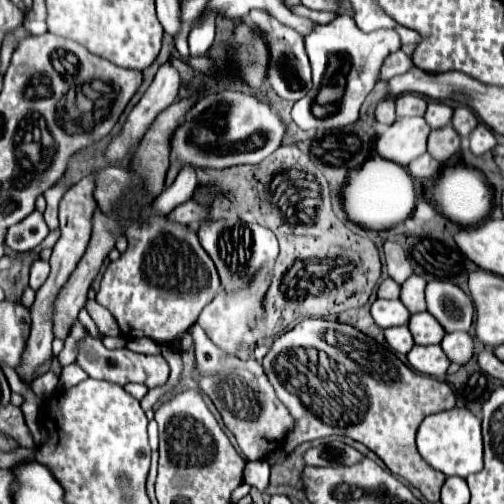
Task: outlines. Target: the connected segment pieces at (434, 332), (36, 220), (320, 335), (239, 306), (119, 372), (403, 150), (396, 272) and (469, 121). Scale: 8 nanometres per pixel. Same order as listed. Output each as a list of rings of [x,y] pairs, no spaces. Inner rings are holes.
[[[414,313],[408,321],[408,329],[412,331],[414,343],[418,345],[432,345],[432,343],[440,343],[444,337],[444,329],[440,327],[440,323],[430,315],[430,313]]]
[[[32,211],[26,219],[16,223],[14,227],[8,229],[6,235],[6,245],[14,253],[28,253],[34,247],[38,247],[48,235],[48,227],[44,223],[44,217],[40,211]]]
[[[304,319],[294,329],[282,333],[274,341],[262,365],[270,383],[276,389],[278,399],[288,407],[290,415],[296,419],[296,427],[284,443],[284,449],[288,453],[304,441],[312,441],[326,435],[346,435],[372,449],[394,475],[414,485],[430,503],[440,501],[440,487],[446,475],[432,469],[420,457],[414,437],[420,421],[426,415],[446,411],[456,405],[456,397],[452,395],[452,389],[446,381],[438,381],[436,377],[412,371],[388,347],[376,343],[372,337],[364,335],[352,325],[324,319]]]
[[[262,269],[246,289],[234,291],[234,293],[226,293],[226,291],[218,293],[212,299],[212,303],[202,309],[196,323],[206,331],[206,335],[214,341],[214,345],[220,347],[224,353],[240,355],[240,351],[244,349],[244,335],[250,331],[250,321],[262,315],[262,297],[266,289],[268,289],[268,271]]]
[[[86,337],[80,343],[80,353],[76,363],[92,377],[92,379],[104,379],[104,381],[112,381],[118,385],[126,385],[126,383],[142,383],[148,389],[152,387],[162,387],[168,381],[170,375],[170,367],[166,363],[166,359],[162,355],[142,355],[142,353],[134,353],[130,349],[106,349],[102,345],[100,339],[94,337]]]
[[[422,117],[396,119],[376,141],[376,153],[384,159],[408,165],[412,159],[424,155],[430,127]]]
[[[386,241],[384,243],[384,257],[386,257],[386,271],[388,275],[396,281],[396,283],[404,283],[410,273],[412,273],[412,267],[408,263],[408,257],[404,253],[404,249],[394,243],[394,241]]]
[[[458,105],[452,115],[452,125],[460,137],[468,137],[470,131],[478,125],[478,119],[466,105]]]

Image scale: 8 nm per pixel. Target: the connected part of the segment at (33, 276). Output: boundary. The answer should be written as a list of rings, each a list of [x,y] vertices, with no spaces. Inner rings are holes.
[[[34,261],[32,263],[32,269],[30,269],[30,287],[32,289],[40,289],[42,283],[48,279],[48,273],[50,273],[50,264],[48,261]]]

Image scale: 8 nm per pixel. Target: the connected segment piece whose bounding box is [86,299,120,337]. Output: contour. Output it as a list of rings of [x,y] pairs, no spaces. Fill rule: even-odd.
[[[88,301],[86,303],[86,309],[92,317],[92,321],[96,323],[100,335],[110,335],[110,337],[120,337],[120,331],[118,331],[118,323],[112,319],[112,313],[108,309],[104,309],[102,305],[98,305],[96,301]]]

